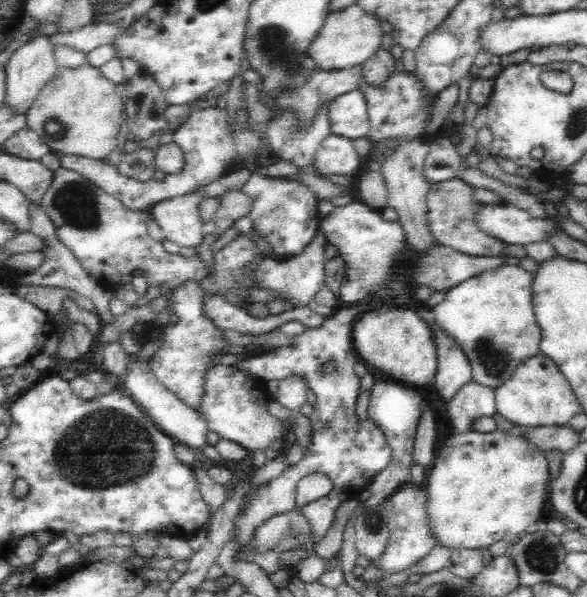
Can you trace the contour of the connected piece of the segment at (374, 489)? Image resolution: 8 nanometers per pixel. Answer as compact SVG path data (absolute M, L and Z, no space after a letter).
M379 381L379 383L375 383L372 386L373 387L371 387L370 389L370 399L367 407L368 418L373 423L377 424L377 426L379 426L379 429L381 429L381 431L384 433L386 442L392 447L392 458L390 465L386 469L383 469L380 473L377 473L371 479L371 481L367 483L367 486L365 486L365 489L369 489L369 491L371 491L372 493L371 497L365 500L366 506L383 504L383 501L388 498L395 491L395 489L397 489L397 487L401 485L401 483L411 479L411 457L414 450L416 429L419 423L419 418L421 418L421 415L423 413L422 398L415 388L406 384L404 385L404 387L402 387L401 385L398 385L398 383L386 383L385 381Z

